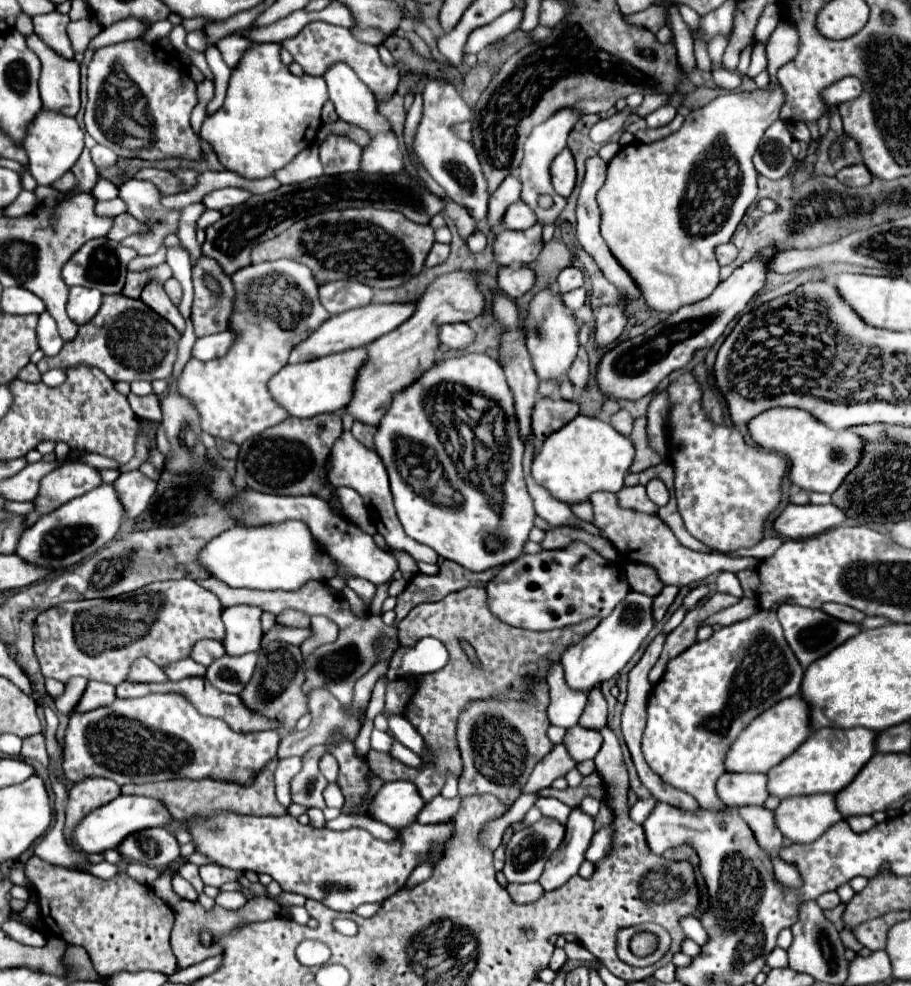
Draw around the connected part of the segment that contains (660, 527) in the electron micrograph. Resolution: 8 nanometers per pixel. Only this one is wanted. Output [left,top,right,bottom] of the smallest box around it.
[590,492,760,586]

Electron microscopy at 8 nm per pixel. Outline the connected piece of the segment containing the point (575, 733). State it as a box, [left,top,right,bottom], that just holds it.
[564,724,602,762]

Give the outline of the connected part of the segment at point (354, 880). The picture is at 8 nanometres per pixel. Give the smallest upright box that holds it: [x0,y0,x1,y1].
[168,812,454,912]

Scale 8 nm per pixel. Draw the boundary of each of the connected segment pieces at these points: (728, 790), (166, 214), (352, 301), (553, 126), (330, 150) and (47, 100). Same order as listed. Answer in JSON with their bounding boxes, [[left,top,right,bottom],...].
[[716,774,768,808],[118,180,182,224],[318,282,372,314],[520,108,580,226],[320,134,360,174],[26,34,80,116]]

